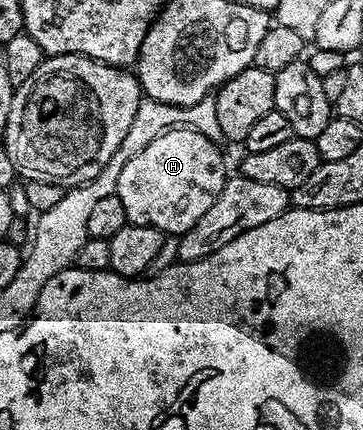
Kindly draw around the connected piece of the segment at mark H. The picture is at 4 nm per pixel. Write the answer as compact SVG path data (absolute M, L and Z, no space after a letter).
M175 127L150 141L146 149L134 153L130 161L122 168L122 173L118 173L116 182L116 196L122 201L126 208L126 217L129 223L146 225L159 231L163 231L165 236L179 237L185 231L190 230L194 221L218 201L218 193L222 193L224 180L229 178L230 171L224 168L224 155L220 152L221 144L215 139L206 137L189 127Z

